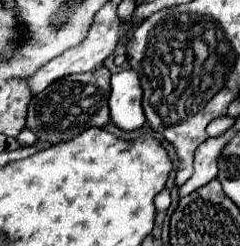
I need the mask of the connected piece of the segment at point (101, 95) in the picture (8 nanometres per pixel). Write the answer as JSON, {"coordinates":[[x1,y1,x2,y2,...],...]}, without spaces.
{"coordinates":[[104,64,84,74,72,74,68,78,60,78,60,82,52,82,48,90,36,94,30,100,26,128,30,128,38,136,38,142,44,148,58,142,66,142,78,136,82,128,104,126,110,120,108,98,110,98,110,70]]}

